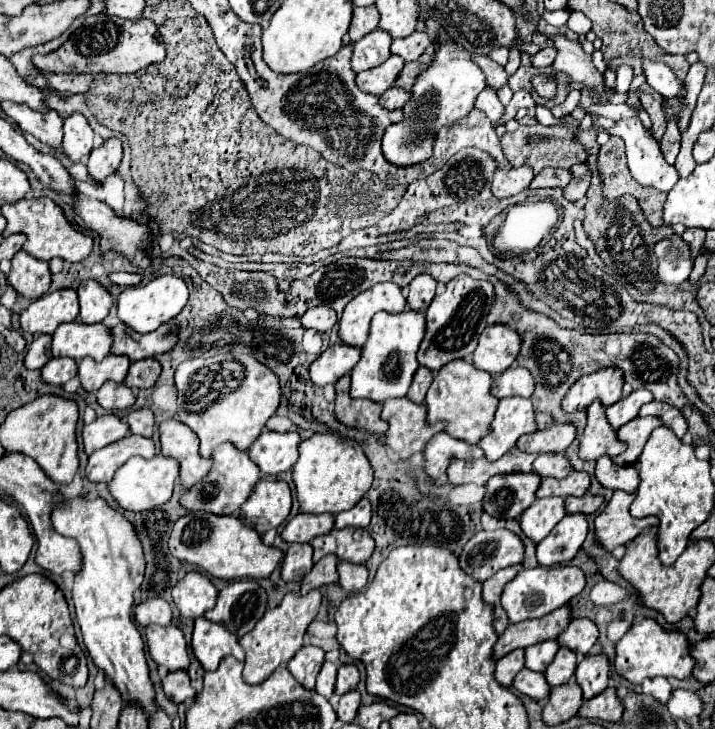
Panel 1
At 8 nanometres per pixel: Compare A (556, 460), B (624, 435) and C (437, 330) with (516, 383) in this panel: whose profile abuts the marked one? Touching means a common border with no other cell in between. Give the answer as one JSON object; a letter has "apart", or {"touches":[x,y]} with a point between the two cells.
{"A":"apart","B":"apart","C":"apart"}

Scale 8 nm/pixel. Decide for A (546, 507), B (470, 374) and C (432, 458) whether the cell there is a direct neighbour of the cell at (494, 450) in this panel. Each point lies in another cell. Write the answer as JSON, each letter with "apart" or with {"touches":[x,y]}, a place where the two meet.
{"A":"apart","B":{"touches":[490,422]},"C":{"touches":[481,449]}}

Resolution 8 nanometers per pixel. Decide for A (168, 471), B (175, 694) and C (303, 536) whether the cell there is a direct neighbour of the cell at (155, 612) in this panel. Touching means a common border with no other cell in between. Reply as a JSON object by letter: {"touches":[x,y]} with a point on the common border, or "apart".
{"A":"apart","B":"apart","C":"apart"}

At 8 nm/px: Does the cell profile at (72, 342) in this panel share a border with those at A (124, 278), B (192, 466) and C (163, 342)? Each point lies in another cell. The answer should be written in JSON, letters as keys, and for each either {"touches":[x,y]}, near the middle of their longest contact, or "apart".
{"A":"apart","B":"apart","C":{"touches":[112,341]}}

